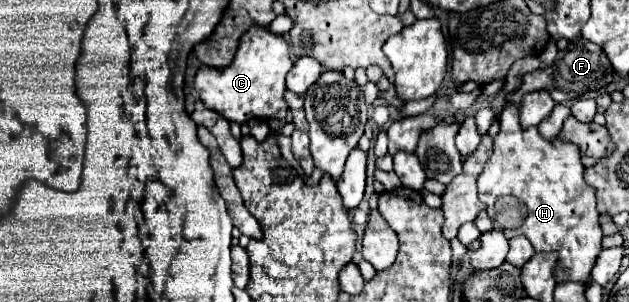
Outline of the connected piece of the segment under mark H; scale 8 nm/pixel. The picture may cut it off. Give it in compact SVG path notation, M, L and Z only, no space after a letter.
M507 104L499 114L499 134L493 140L493 154L477 178L479 200L487 206L487 214L493 218L493 226L497 230L501 230L507 238L529 238L535 252L559 252L559 260L553 272L557 282L575 280L587 284L595 258L601 252L603 234L599 226L599 212L595 208L595 190L585 184L583 170L585 168L581 166L577 146L563 142L561 138L553 138L553 142L543 140L537 128L521 128L519 106Z

